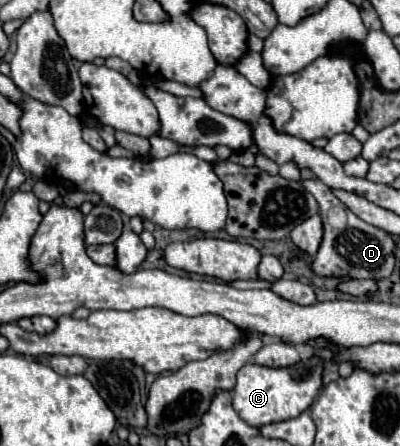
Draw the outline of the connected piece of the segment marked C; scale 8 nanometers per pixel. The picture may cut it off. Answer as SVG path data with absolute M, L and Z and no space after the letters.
M314 356L312 368L298 362L290 368L266 368L258 364L246 364L236 374L236 388L232 394L234 410L250 426L264 426L300 416L316 400L322 388L322 364L324 360Z

